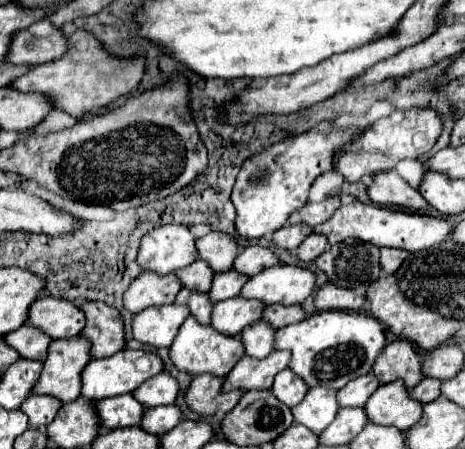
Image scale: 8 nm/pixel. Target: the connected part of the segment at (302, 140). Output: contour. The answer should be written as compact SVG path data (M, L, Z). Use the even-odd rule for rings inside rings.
M321 123L309 133L289 137L287 141L269 147L265 153L249 157L239 171L231 193L231 201L235 205L237 235L245 239L259 239L285 227L289 215L307 203L309 187L315 177L331 169L335 153L355 135L357 131L345 131L333 123Z

